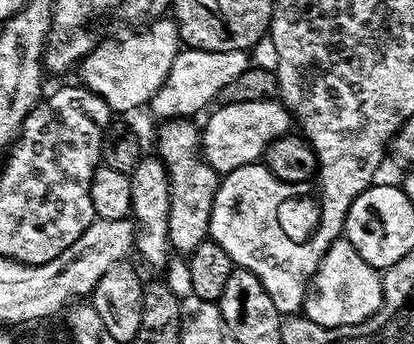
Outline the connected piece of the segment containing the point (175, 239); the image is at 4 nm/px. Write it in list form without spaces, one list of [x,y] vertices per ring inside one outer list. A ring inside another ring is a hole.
[[[173,117],[165,120],[164,125],[156,133],[155,156],[166,167],[168,182],[170,183],[170,211],[168,212],[168,243],[173,250],[181,255],[187,255],[198,247],[198,243],[209,240],[208,228],[210,227],[210,211],[214,209],[214,195],[218,195],[221,174],[214,171],[203,159],[200,151],[201,130],[195,120],[186,117]]]

